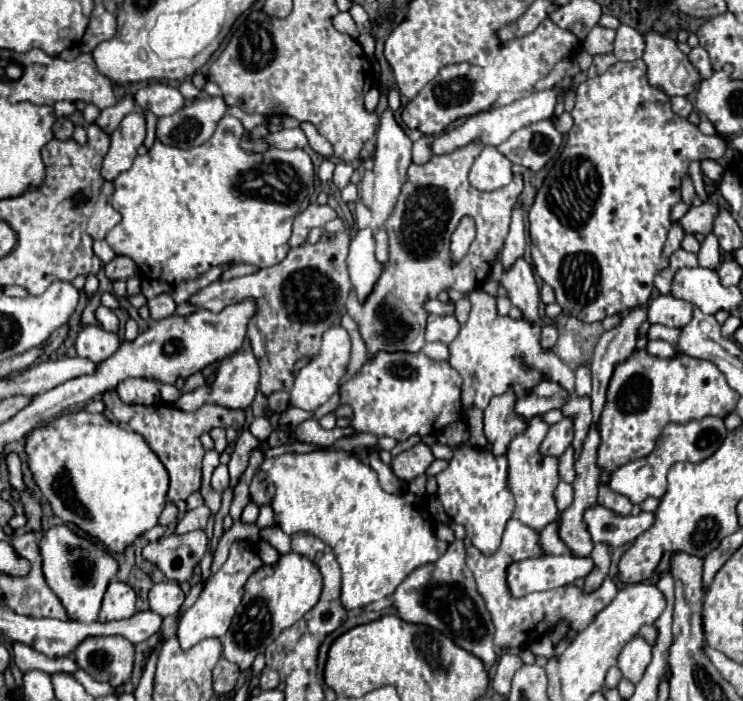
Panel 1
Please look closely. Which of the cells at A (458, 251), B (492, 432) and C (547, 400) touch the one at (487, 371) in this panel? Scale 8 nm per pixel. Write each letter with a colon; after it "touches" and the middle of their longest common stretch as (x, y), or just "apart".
A: apart
B: touches (499, 394)
C: touches (560, 385)

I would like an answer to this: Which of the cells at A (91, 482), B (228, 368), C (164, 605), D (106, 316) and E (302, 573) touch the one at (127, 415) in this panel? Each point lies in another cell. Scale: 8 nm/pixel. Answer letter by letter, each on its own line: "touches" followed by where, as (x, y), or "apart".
A: touches (149, 447)
B: touches (209, 403)
C: apart
D: apart
E: apart

